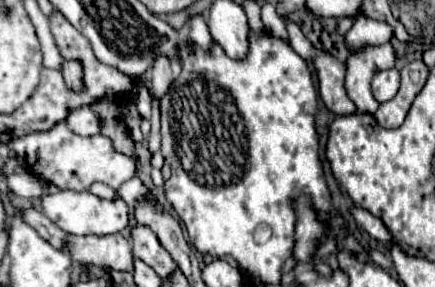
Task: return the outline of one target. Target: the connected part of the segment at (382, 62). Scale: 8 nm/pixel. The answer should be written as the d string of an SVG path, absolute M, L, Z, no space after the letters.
M390 44L382 46L368 46L356 54L348 56L348 70L346 70L346 92L350 100L356 104L358 112L374 114L378 108L376 98L370 92L372 76L380 70L394 68L394 48Z

